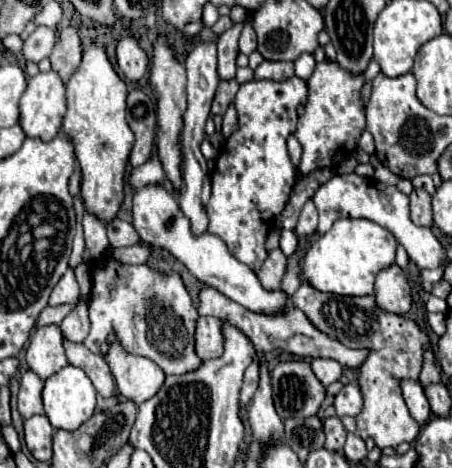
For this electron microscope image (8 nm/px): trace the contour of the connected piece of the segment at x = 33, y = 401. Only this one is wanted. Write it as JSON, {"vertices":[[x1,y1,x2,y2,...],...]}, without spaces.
{"vertices":[[28,370,20,378,18,412,24,420,34,416,34,414,44,414,44,410,42,410,42,388,44,388,44,382,32,370]]}

